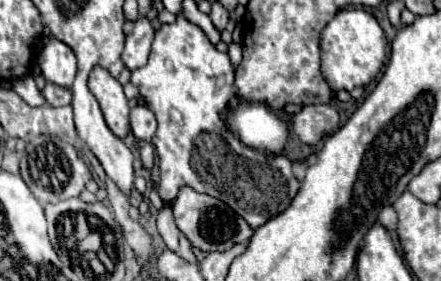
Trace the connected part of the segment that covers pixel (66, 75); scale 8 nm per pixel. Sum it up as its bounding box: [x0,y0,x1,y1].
[40,37,76,87]

